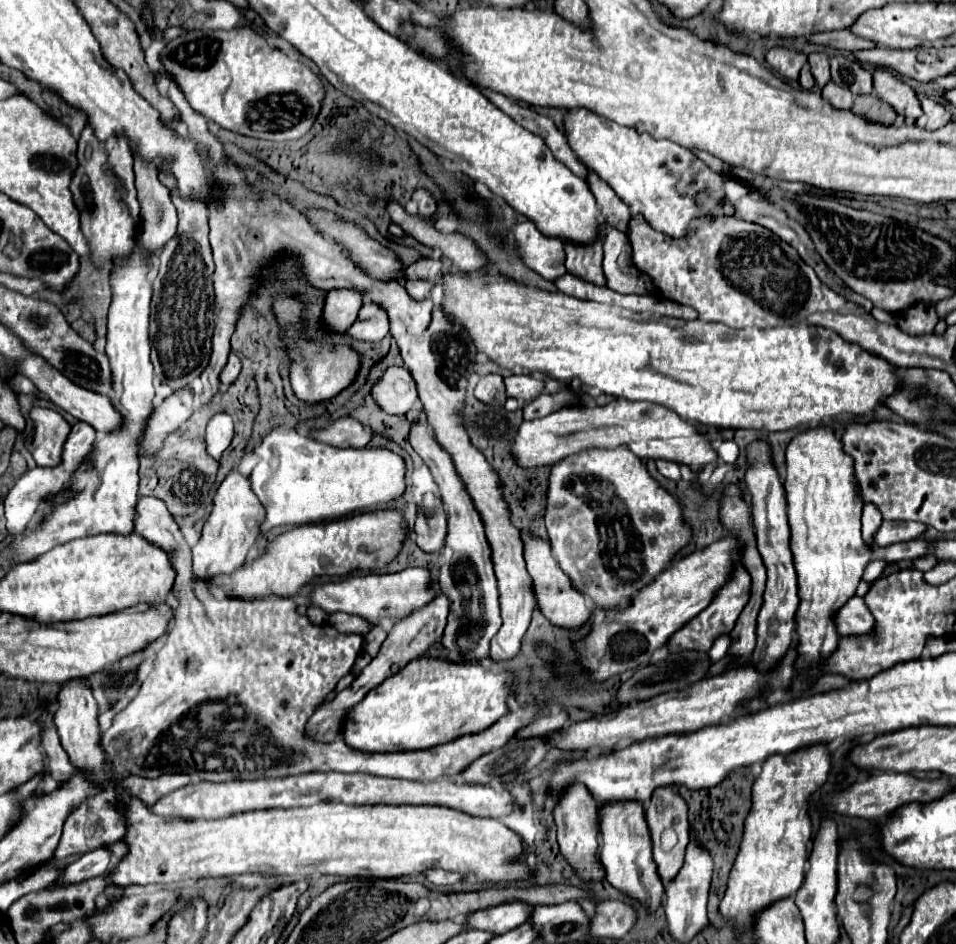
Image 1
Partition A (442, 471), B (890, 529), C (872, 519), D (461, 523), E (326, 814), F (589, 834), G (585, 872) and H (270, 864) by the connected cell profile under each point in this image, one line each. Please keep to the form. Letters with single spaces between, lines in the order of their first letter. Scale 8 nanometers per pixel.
A D
B
C
E H
F G

